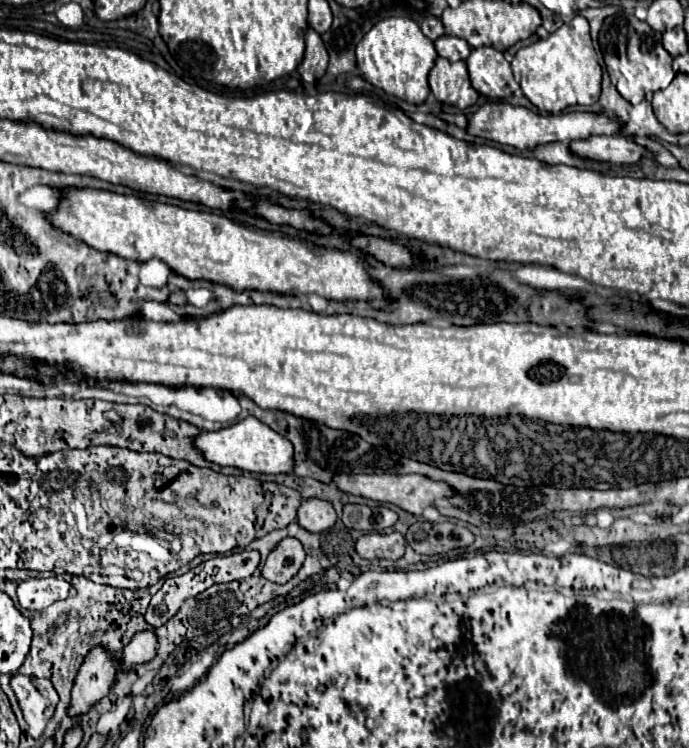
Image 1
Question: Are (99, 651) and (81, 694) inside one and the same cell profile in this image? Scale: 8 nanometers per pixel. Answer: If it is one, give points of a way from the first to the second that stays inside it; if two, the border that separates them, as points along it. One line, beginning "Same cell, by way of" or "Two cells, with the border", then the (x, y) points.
Same cell, by way of (84, 681)

